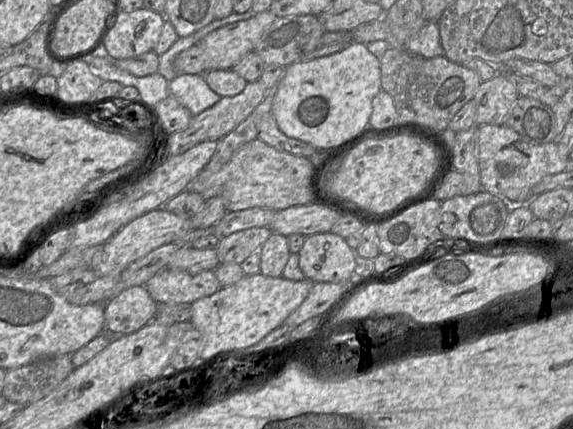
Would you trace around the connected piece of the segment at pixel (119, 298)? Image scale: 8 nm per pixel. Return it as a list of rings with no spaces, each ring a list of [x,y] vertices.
[[[145,285],[132,286],[105,302],[105,331],[111,335],[126,335],[138,331],[151,321],[157,302]]]

